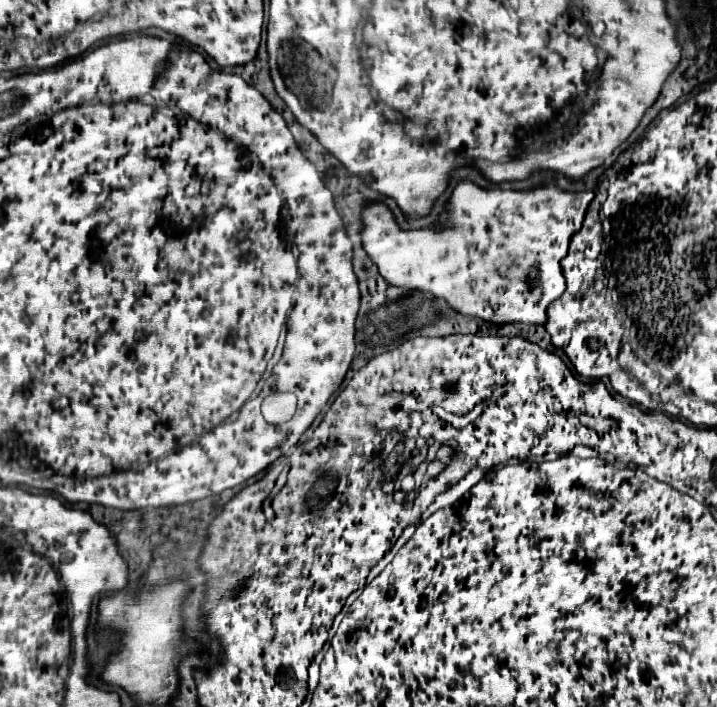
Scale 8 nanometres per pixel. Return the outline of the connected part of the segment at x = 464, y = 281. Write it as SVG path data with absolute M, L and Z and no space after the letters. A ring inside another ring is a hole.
M462 180L452 190L444 212L436 220L440 230L402 230L386 202L368 202L362 208L362 246L368 258L378 266L380 276L392 286L430 292L432 296L446 300L456 312L492 324L546 324L548 304L560 298L566 290L560 260L568 252L570 236L580 230L592 198L594 192L572 194L554 184L542 184L530 190L500 190L480 188Z

